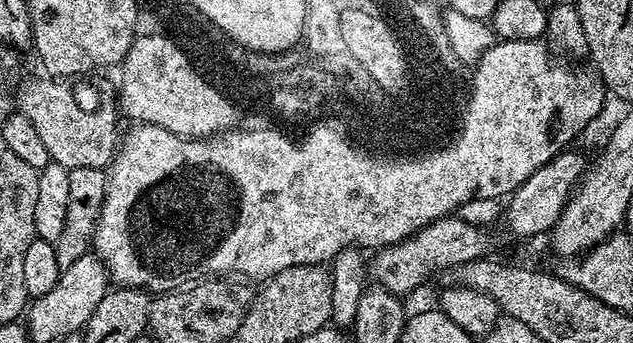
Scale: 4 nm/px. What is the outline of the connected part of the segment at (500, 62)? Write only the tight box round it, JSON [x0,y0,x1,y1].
[94,41,605,296]

